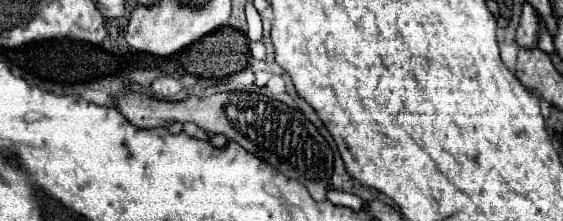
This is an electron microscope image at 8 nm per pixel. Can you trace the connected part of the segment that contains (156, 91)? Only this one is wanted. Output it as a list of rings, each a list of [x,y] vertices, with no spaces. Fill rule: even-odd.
[[[164,75],[151,84],[151,91],[155,97],[167,99],[178,95],[181,91],[181,85],[171,75]]]

